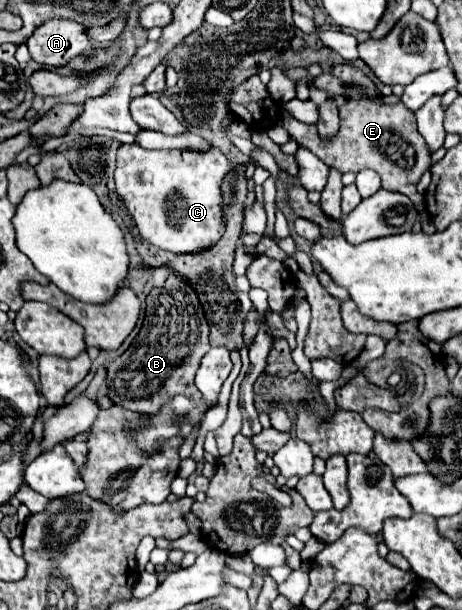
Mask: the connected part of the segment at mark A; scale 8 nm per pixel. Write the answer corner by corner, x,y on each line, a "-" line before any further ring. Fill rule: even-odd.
48,20
44,26
36,28
26,42
34,62
60,68
80,56
84,50
92,48
88,40
88,30
74,26
68,20

